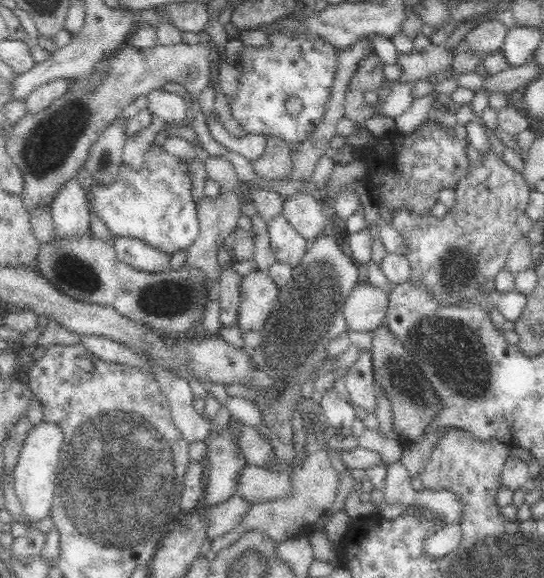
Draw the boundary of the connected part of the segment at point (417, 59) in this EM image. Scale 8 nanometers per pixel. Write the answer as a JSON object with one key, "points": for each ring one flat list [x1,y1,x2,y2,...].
{"points":[[430,44,423,52,411,53,409,55,399,55,398,64,403,69,402,79,398,82,405,82,405,80,427,79,429,76,436,75,450,68,452,60,454,59,454,47,445,47,441,44]]}

